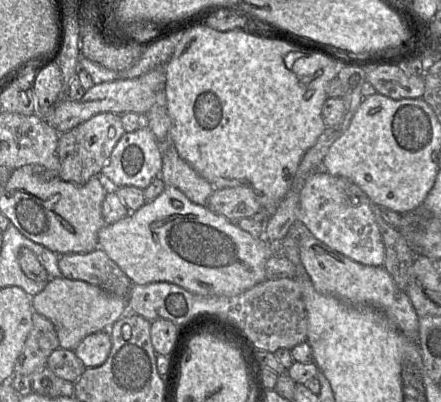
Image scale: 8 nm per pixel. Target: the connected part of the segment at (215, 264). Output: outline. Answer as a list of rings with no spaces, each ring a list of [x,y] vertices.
[[[166,186],[164,191],[153,201],[146,202],[136,211],[131,211],[125,218],[113,223],[105,224],[98,232],[98,247],[106,252],[108,257],[128,276],[133,285],[146,285],[155,282],[170,282],[189,292],[202,296],[235,296],[256,284],[266,280],[265,265],[267,260],[276,252],[281,252],[281,241],[268,241],[263,237],[255,237],[241,229],[221,214],[217,214],[207,208],[192,202],[186,195],[174,186]]]

